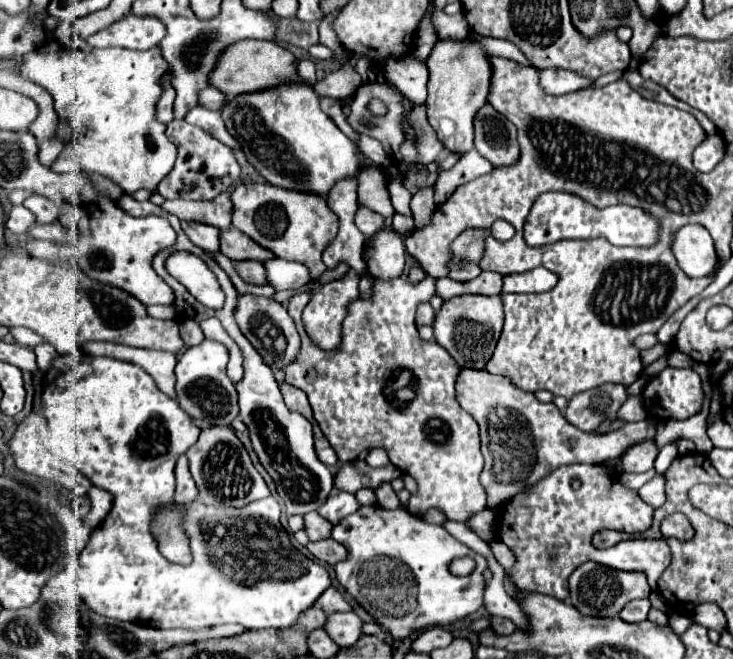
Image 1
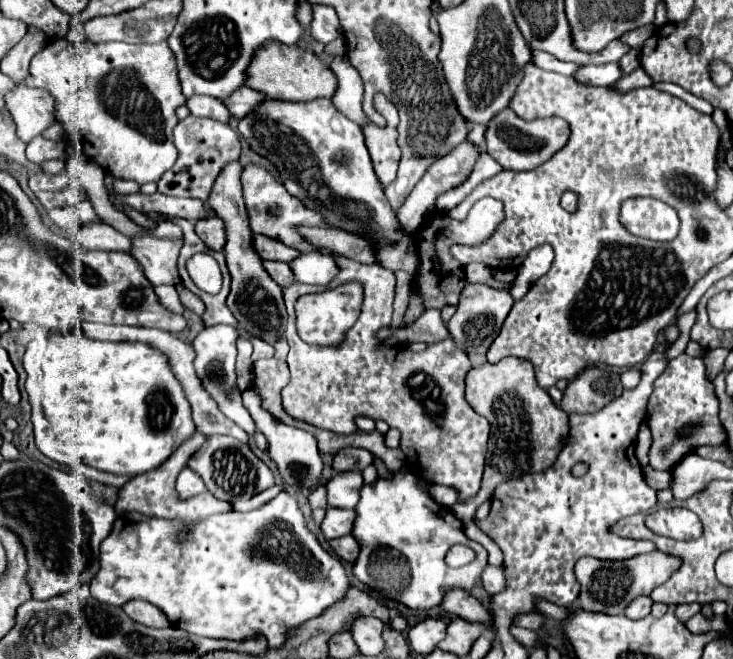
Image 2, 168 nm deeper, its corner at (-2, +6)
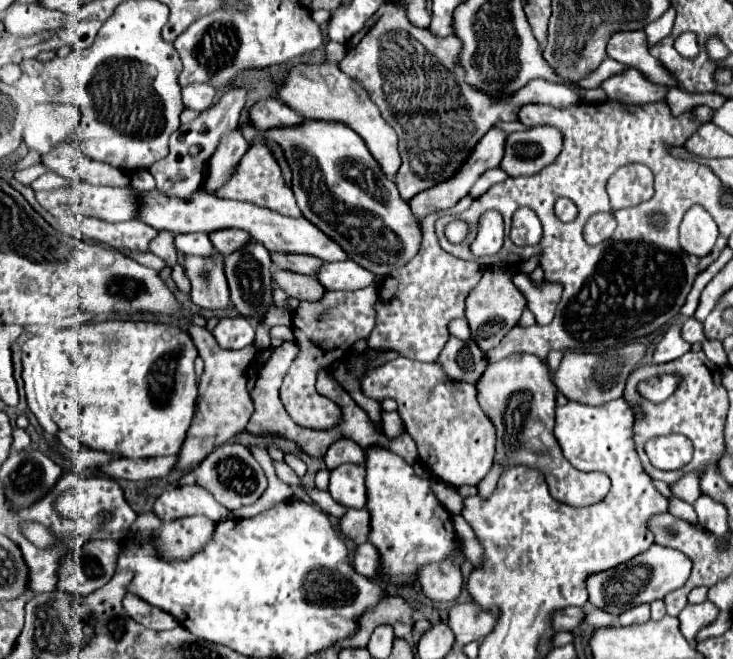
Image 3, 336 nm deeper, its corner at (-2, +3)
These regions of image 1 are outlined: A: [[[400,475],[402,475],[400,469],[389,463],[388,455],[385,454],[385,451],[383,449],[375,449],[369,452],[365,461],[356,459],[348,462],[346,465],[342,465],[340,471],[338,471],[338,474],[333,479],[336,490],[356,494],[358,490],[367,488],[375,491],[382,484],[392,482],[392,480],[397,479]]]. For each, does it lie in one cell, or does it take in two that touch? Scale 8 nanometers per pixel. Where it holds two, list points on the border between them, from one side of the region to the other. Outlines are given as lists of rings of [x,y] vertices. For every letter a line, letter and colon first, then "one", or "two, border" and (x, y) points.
A: two, border (364, 461), (371, 467), (379, 467), (389, 463)

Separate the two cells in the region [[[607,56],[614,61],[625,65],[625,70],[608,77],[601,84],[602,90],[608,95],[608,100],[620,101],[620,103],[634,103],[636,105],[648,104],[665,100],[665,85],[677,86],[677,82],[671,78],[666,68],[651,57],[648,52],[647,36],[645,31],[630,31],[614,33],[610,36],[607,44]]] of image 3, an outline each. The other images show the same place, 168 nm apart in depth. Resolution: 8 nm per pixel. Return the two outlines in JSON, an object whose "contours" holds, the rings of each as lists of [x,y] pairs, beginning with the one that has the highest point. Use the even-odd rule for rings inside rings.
{"contours":[[[[643,30],[611,35],[607,44],[607,56],[621,62],[627,68],[640,71],[652,83],[660,84],[660,86],[677,86],[677,82],[671,78],[660,61],[650,56],[647,36]]],[[[627,67],[604,80],[601,88],[608,95],[608,100],[625,104],[643,105],[665,100],[666,96],[665,86],[652,83],[640,71]]]]}

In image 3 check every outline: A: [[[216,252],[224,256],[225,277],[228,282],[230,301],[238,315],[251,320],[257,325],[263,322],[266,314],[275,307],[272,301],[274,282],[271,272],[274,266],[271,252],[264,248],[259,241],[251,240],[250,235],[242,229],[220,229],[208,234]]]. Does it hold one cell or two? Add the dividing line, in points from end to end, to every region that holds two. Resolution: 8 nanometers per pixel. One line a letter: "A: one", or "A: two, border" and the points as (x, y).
A: two, border (250, 240), (242, 247), (224, 256)

